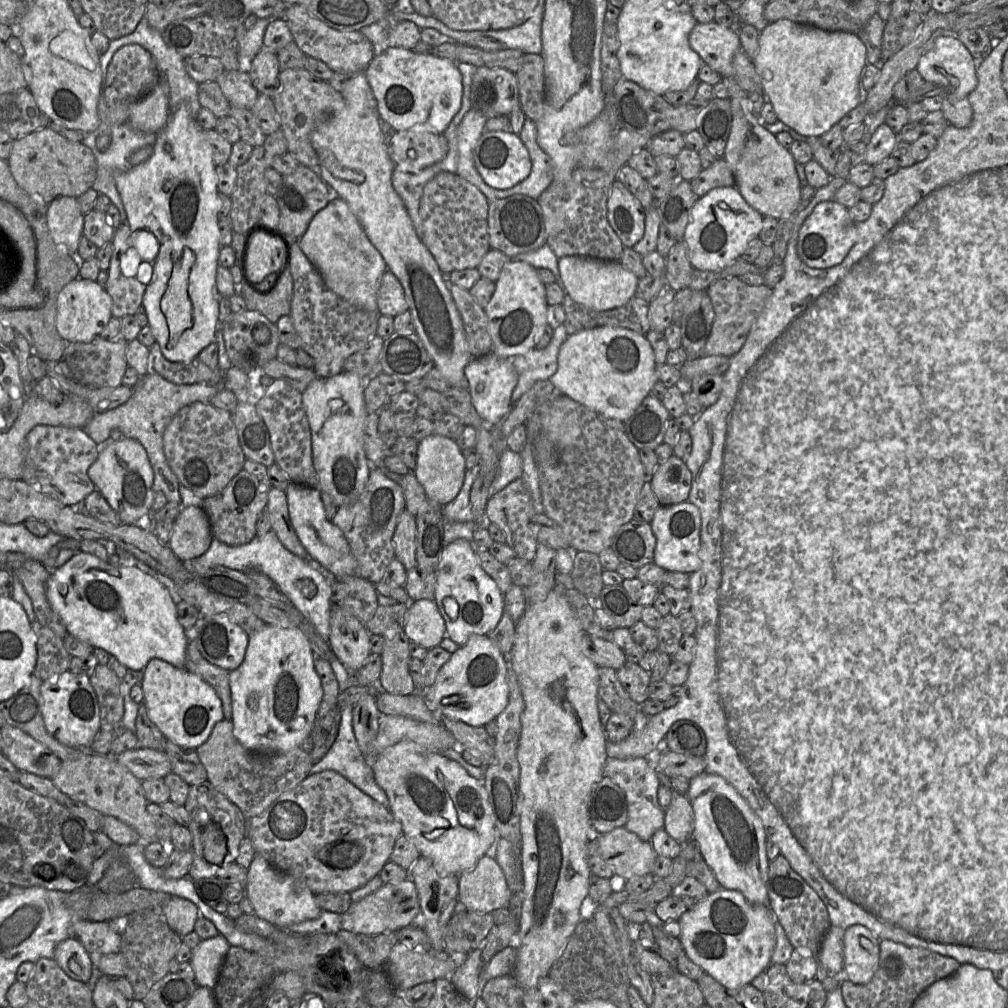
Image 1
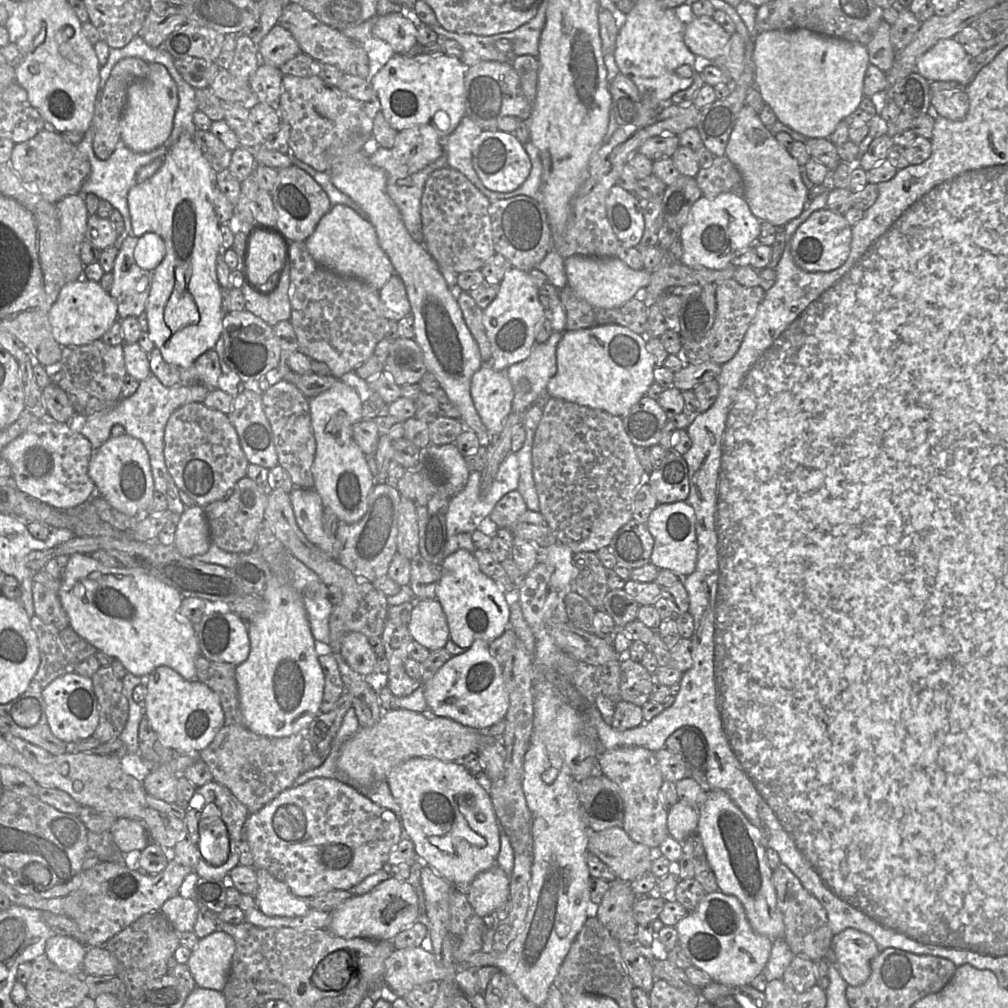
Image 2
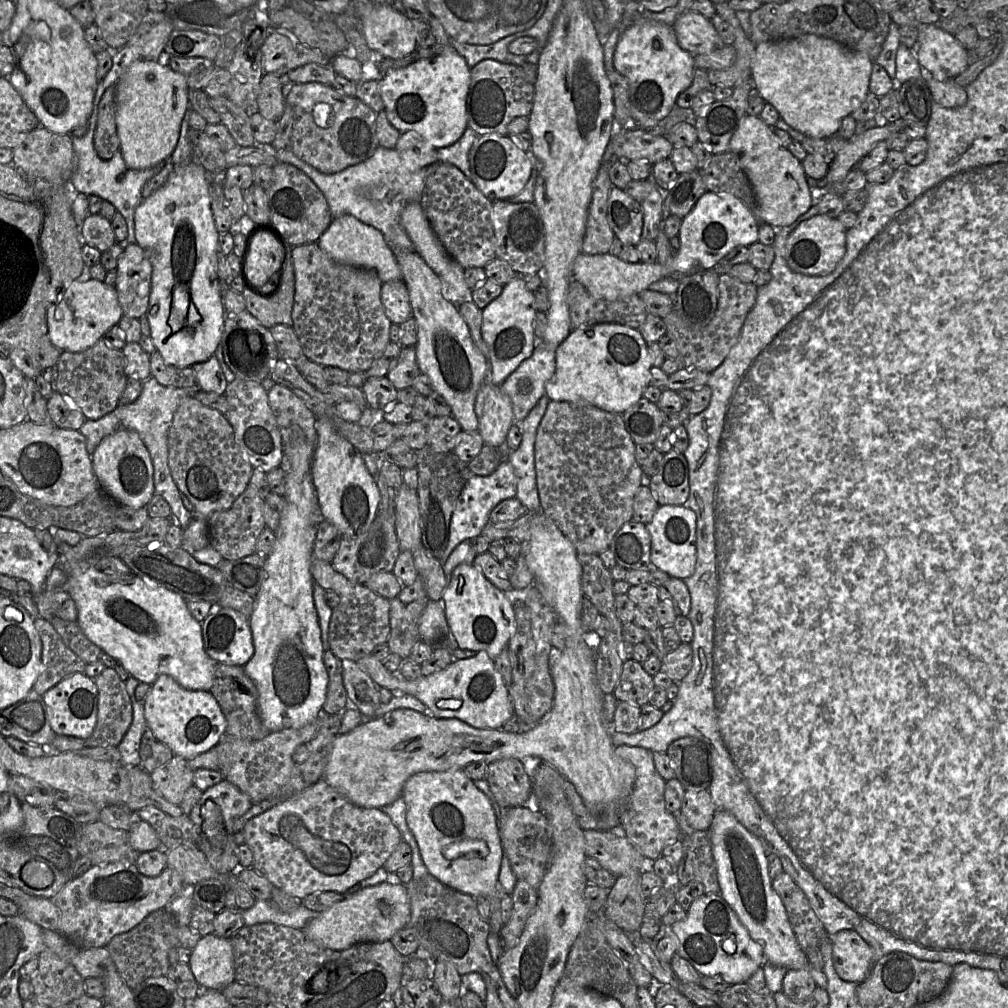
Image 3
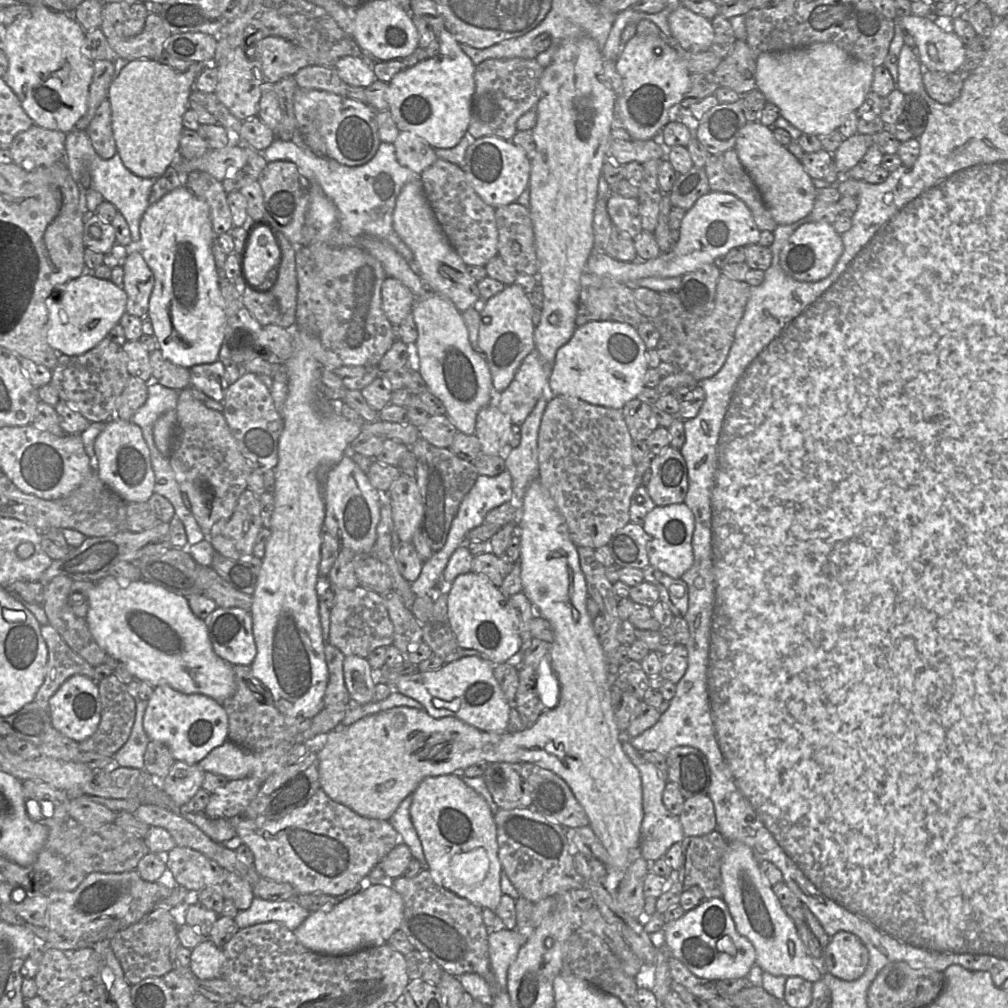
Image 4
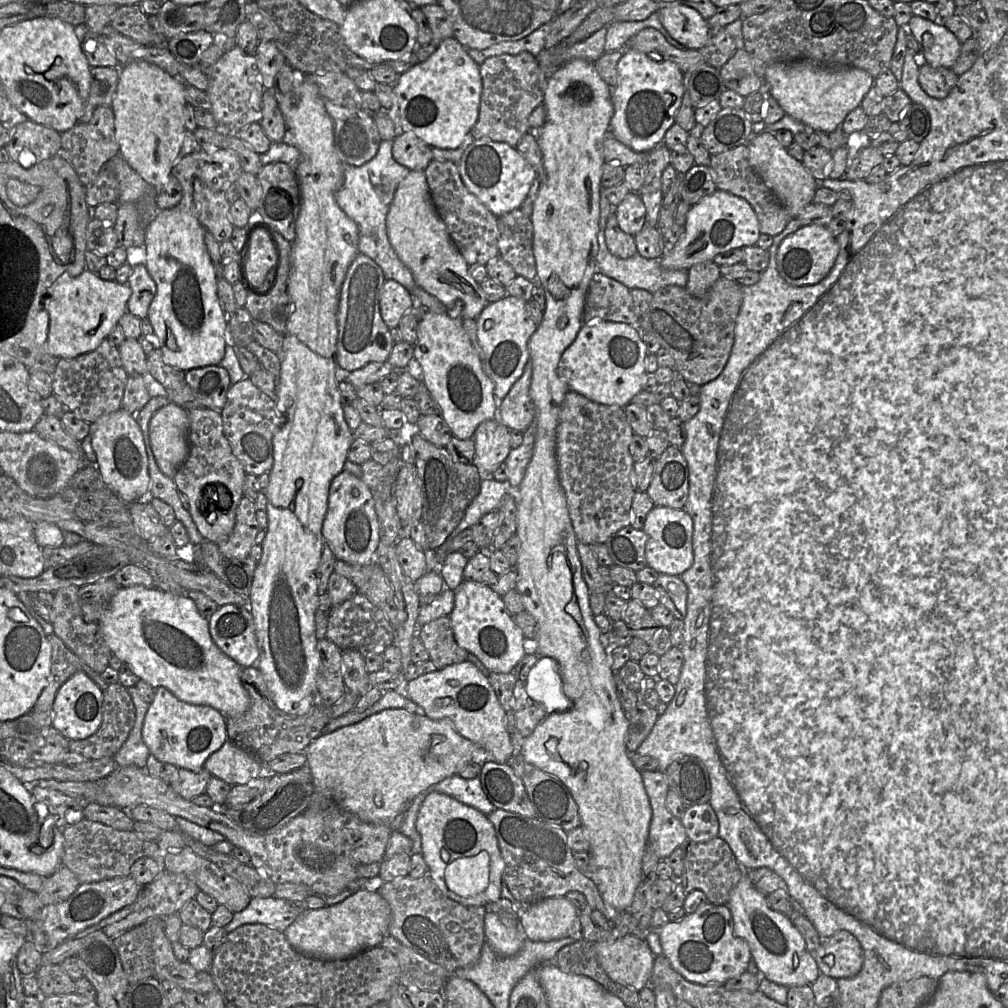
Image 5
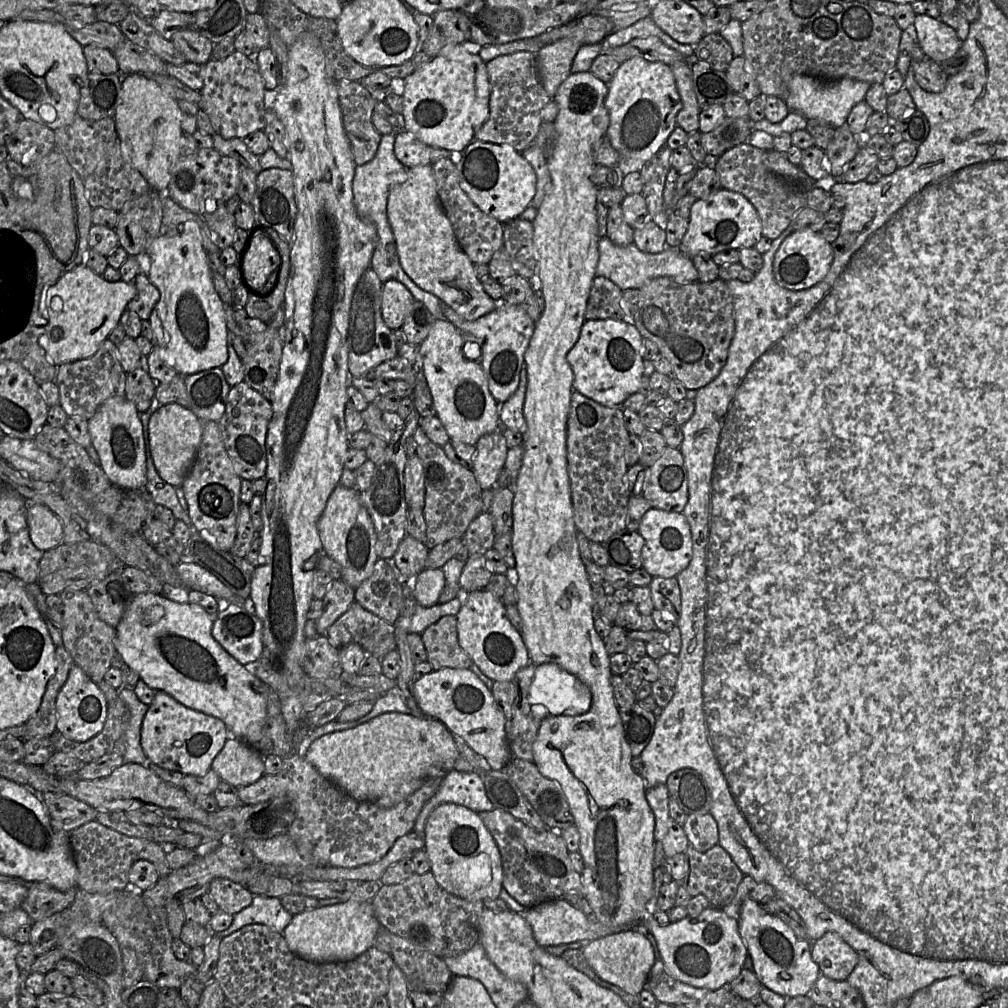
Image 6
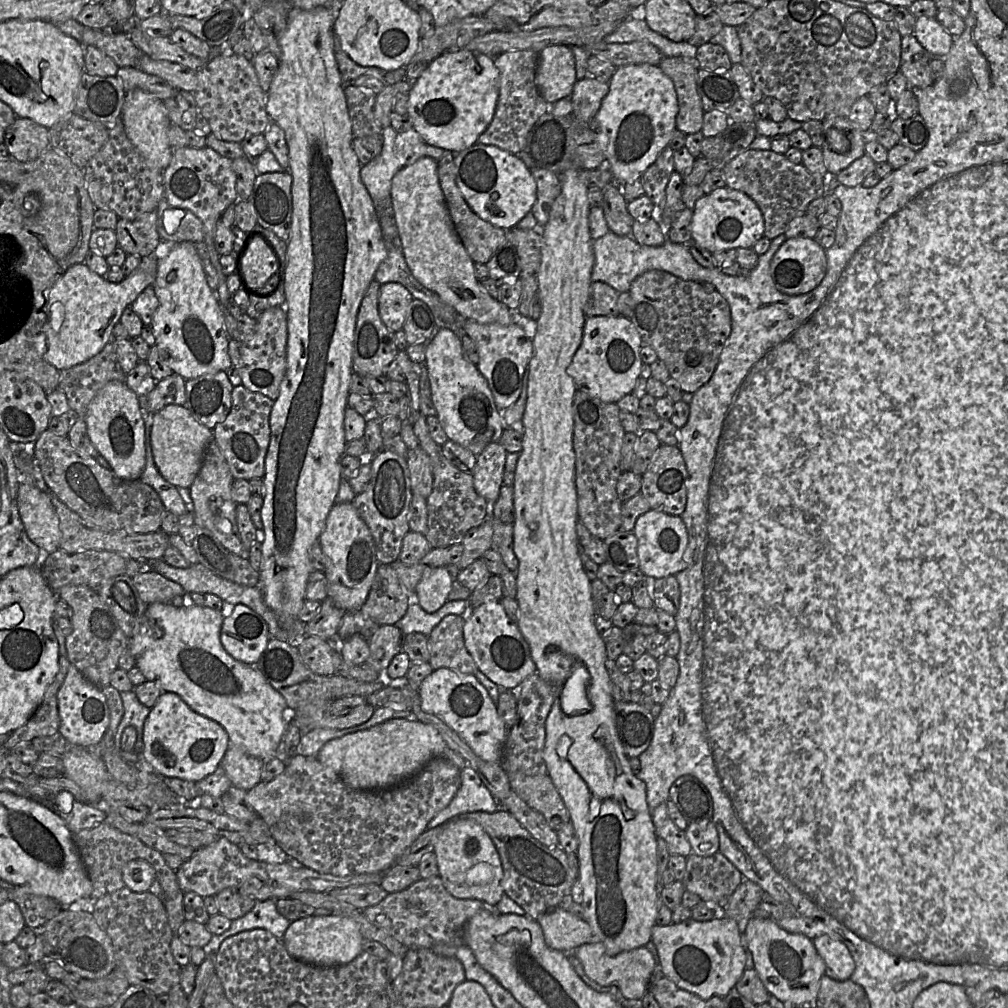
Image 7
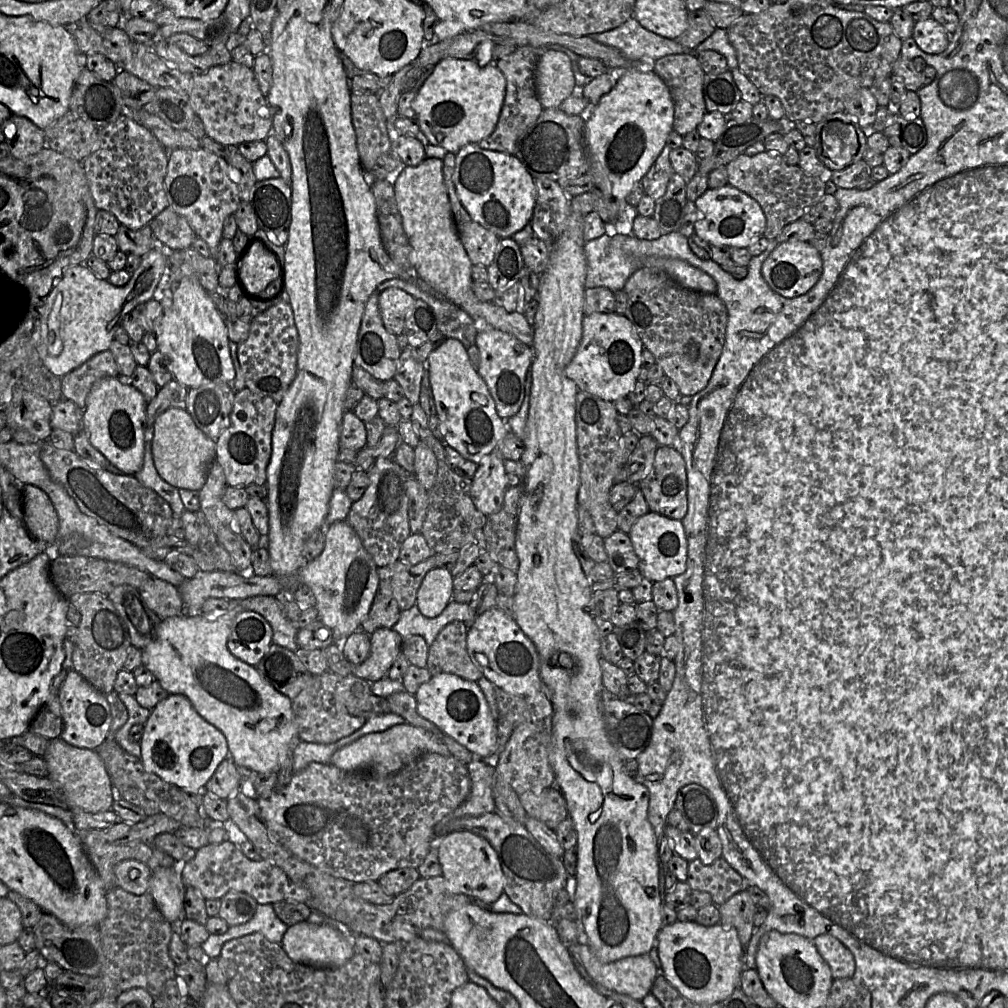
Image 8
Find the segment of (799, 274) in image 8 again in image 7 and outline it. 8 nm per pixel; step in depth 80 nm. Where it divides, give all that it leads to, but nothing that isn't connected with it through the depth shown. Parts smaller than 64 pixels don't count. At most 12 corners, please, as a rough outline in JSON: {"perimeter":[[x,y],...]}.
{"perimeter":[[814,238],[786,239],[770,263],[776,288],[812,291],[827,272]]}

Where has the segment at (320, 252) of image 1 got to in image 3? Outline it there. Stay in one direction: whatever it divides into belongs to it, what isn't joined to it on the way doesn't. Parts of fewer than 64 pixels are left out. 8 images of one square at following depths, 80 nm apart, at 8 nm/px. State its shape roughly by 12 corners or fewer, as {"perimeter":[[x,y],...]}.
{"perimeter":[[352,215],[317,244],[339,263],[402,280],[383,234]]}

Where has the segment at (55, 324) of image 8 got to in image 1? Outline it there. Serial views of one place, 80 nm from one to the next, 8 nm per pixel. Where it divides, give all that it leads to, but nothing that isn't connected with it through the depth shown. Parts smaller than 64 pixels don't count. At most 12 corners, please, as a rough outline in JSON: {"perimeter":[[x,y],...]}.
{"perimeter":[[76,278],[56,304],[67,342],[90,342],[108,324],[112,298]]}

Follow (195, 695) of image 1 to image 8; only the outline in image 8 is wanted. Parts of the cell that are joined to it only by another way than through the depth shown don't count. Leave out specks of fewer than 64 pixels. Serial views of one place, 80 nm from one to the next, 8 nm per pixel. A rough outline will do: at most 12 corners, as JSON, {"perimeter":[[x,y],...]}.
{"perimeter":[[182,694],[151,711],[147,771],[201,792],[229,757],[223,733]]}

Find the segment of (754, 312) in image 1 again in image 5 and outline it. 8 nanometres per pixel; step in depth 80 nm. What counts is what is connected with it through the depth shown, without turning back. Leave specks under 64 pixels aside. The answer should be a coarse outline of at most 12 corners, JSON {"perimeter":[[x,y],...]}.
{"perimeter":[[721,276],[703,298],[669,285],[638,326],[703,386],[723,371],[743,287]]}

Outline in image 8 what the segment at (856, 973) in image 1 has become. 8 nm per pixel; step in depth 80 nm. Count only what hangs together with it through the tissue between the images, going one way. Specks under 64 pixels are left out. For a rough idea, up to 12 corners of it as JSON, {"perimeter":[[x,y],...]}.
{"perimeter":[[837,938],[812,940],[834,979],[852,978],[855,960]]}

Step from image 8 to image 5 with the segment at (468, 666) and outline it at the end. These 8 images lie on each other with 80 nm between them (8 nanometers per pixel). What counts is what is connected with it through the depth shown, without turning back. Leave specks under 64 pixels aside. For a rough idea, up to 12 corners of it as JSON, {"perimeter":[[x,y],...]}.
{"perimeter":[[449,616],[417,635],[438,670],[467,660]]}

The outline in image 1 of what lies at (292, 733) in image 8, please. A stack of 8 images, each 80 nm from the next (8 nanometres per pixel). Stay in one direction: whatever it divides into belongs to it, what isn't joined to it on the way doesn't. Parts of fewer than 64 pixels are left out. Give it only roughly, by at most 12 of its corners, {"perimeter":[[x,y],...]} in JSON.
{"perimeter":[[79,551],[46,596],[68,634],[127,669],[184,668],[163,584]]}

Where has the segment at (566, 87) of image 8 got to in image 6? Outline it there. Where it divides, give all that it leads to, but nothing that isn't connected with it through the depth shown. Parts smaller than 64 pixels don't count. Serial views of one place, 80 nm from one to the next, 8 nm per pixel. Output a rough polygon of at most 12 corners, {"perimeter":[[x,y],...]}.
{"perimeter":[[567,38],[537,53],[544,89],[553,99],[572,73],[578,49]]}

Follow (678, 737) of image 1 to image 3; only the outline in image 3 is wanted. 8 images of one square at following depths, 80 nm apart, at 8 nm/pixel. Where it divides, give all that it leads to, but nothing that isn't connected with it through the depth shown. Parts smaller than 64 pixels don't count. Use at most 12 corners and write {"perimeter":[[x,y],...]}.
{"perimeter":[[697,738],[673,741],[667,755],[685,791],[709,790],[712,764]]}

